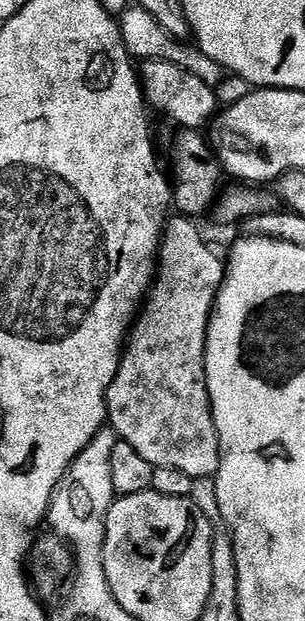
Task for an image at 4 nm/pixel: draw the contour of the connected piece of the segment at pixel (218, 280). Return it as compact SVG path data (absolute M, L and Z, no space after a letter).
M172 217L164 224L154 282L132 325L118 373L108 390L108 423L152 467L178 469L178 473L186 473L194 480L211 479L220 470L220 438L206 385L206 337L212 309L224 283L226 263L208 248L203 233L192 223L195 222L188 217Z

